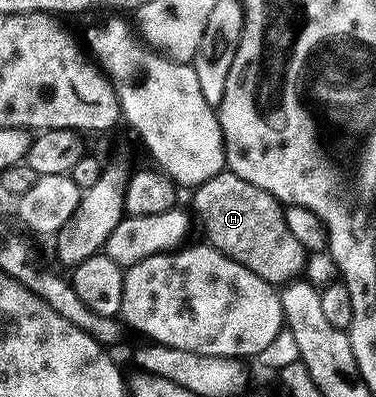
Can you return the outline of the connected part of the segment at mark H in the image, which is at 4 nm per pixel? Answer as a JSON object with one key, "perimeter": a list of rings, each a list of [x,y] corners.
{"perimeter":[[[220,173],[194,188],[194,218],[203,226],[206,242],[225,257],[245,265],[257,277],[272,285],[286,285],[296,278],[303,263],[308,262],[308,252],[291,233],[283,220],[284,208],[265,189],[241,181],[241,177]]]}

